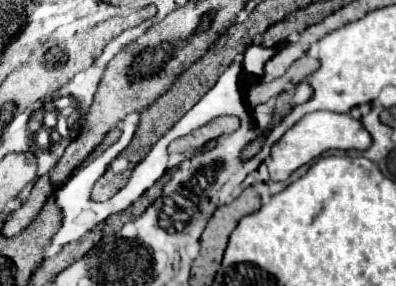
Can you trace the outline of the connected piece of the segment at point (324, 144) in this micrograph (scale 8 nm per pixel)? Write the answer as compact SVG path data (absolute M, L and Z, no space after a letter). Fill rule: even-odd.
M328 110L306 114L302 120L298 120L274 146L272 146L272 160L268 164L270 180L286 180L294 170L300 166L312 162L326 150L368 150L372 144L372 136L368 136L366 128L360 120L354 120L348 114L336 114Z

